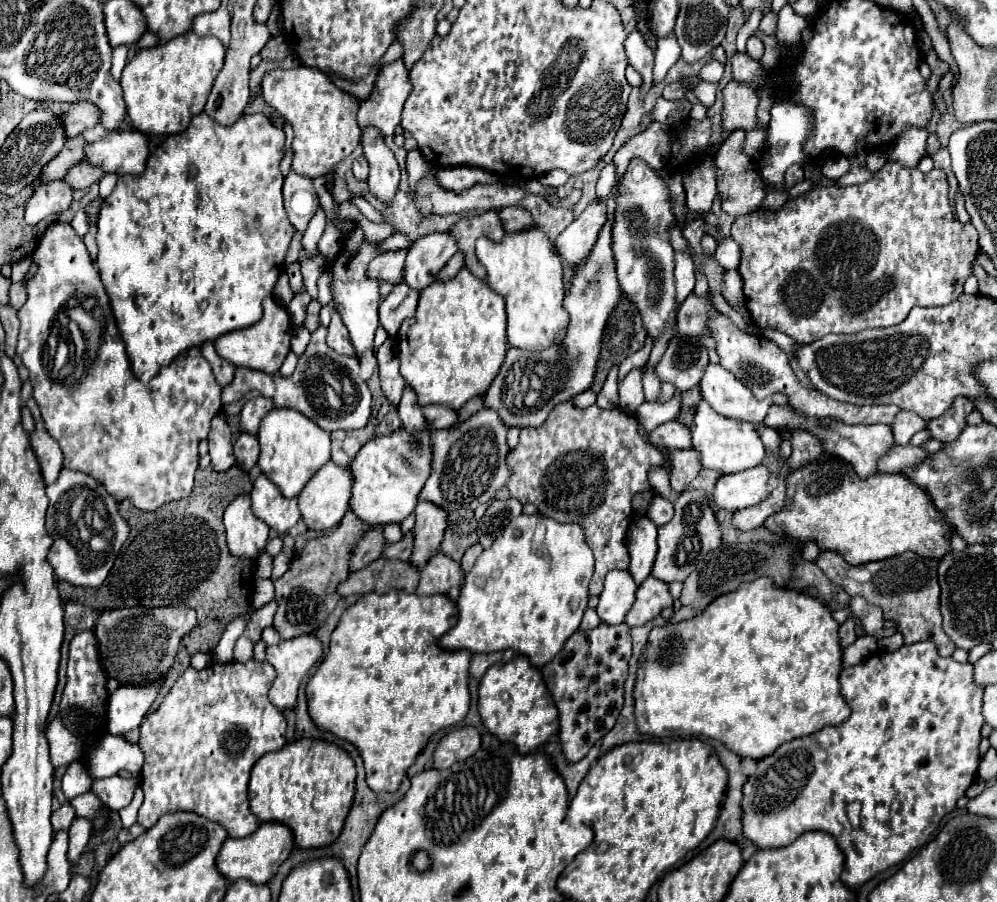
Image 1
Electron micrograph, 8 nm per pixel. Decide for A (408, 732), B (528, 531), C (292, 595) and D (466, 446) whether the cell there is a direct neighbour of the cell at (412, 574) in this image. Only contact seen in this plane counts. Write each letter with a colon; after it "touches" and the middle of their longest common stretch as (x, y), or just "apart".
A: touches (387, 592)
B: apart
C: touches (339, 585)
D: apart

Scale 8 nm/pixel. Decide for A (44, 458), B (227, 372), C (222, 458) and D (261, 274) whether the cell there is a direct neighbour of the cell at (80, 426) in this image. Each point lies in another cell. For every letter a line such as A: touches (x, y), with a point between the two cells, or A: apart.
A: touches (52, 439)
B: touches (210, 367)
C: touches (210, 425)
D: touches (123, 339)

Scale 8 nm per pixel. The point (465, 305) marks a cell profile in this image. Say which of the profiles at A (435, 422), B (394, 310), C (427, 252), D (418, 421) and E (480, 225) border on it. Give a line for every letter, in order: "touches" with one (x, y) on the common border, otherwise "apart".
A: touches (440, 404)
B: touches (410, 316)
C: touches (426, 286)
D: touches (415, 395)
E: touches (473, 273)

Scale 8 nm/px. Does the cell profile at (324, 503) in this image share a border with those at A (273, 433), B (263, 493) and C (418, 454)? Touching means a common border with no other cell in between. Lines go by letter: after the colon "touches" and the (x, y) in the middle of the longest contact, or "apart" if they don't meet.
A: touches (311, 477)
B: touches (299, 510)
C: touches (351, 486)

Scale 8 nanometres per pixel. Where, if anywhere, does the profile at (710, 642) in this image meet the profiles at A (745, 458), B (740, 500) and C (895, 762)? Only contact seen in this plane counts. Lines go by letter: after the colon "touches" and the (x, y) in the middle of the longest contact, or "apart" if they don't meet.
A: apart
B: apart
C: touches (824, 726)

